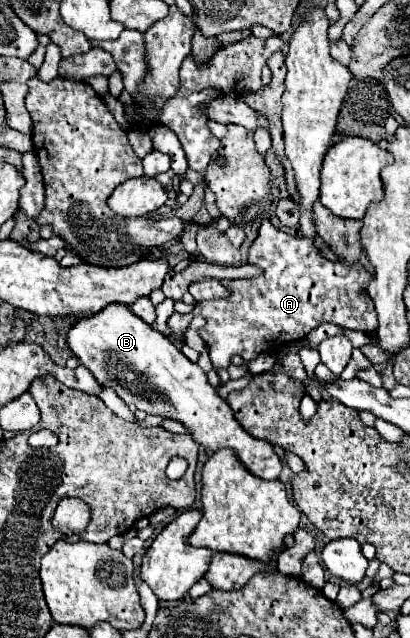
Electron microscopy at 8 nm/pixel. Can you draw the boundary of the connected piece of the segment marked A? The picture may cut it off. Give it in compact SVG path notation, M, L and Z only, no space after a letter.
M269 220L261 222L259 236L249 248L249 264L263 270L261 276L255 278L241 278L241 280L223 280L223 286L231 290L231 296L225 300L209 300L199 302L193 312L189 314L173 314L169 318L169 328L177 338L183 338L183 332L191 324L195 316L205 318L205 326L199 328L199 336L205 340L213 368L221 370L225 368L233 380L247 374L247 366L235 366L231 364L233 356L241 356L245 362L253 360L261 352L277 352L277 348L283 348L289 342L297 342L305 338L311 330L315 330L319 324L329 322L337 324L347 330L361 330L367 334L373 334L377 330L377 314L373 312L373 302L367 294L367 286L371 282L371 274L361 264L347 264L347 262L331 262L327 260L321 250L313 244L309 238L297 238L291 236L279 228L275 228Z

